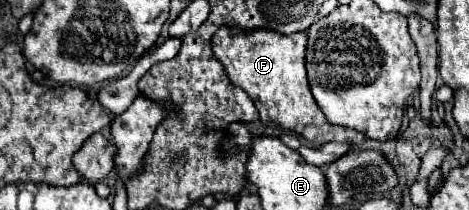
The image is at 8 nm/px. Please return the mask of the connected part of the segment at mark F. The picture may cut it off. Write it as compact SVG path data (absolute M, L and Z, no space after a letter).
M220 27L216 37L212 39L212 47L230 83L244 89L250 95L250 99L254 101L260 113L260 121L264 125L296 131L298 135L302 135L306 141L314 143L316 147L322 147L324 143L330 143L330 141L352 143L354 147L360 147L366 141L362 133L328 123L324 113L316 105L310 93L310 83L308 83L306 65L304 65L306 33L278 35L272 31L256 29L256 31L240 31L232 35L228 27Z

